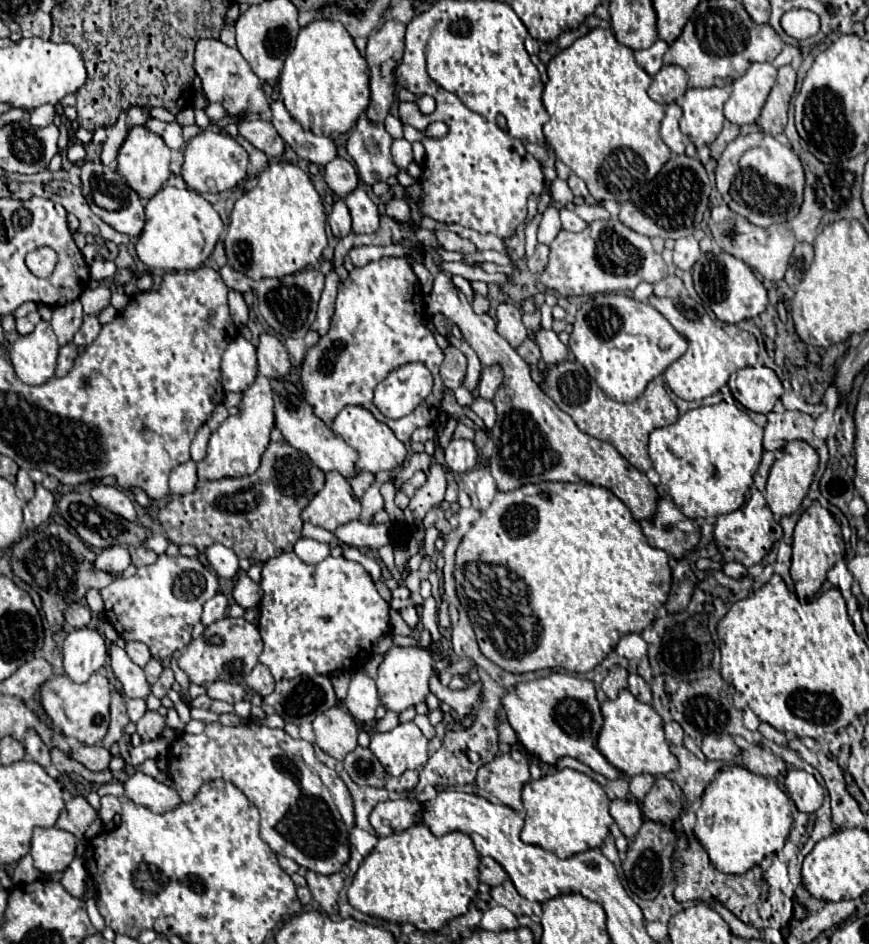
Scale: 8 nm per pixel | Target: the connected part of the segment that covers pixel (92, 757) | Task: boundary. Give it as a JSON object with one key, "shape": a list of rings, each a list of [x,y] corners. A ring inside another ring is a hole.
{"shape":[[[98,743],[98,745],[92,745],[92,747],[72,751],[72,759],[80,761],[84,767],[88,767],[92,771],[102,771],[102,769],[108,767],[112,755],[102,743]]]}

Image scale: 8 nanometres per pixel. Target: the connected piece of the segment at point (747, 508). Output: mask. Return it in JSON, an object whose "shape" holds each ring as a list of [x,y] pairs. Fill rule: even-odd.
{"shape":[[[758,489],[750,491],[750,497],[740,509],[720,515],[714,529],[714,541],[724,555],[724,561],[738,561],[744,567],[752,567],[760,563],[774,545],[774,541],[778,539],[782,539],[782,527],[776,523],[764,495]]]}

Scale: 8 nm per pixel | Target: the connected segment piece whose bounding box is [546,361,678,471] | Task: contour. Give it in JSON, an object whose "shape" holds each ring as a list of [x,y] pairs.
{"shape":[[[562,361],[546,371],[548,397],[568,413],[574,423],[588,435],[612,443],[618,453],[632,463],[638,471],[648,471],[652,461],[648,457],[648,435],[658,427],[672,425],[678,419],[678,409],[662,383],[648,383],[644,395],[632,403],[618,403],[604,395],[604,391],[590,379],[586,369],[578,361]]]}

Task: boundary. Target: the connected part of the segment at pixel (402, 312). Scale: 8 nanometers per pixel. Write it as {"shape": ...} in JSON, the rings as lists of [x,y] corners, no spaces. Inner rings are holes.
{"shape":[[[402,255],[402,257],[384,257],[380,261],[368,263],[366,267],[356,267],[350,271],[348,279],[344,279],[338,285],[338,297],[336,297],[336,311],[332,317],[332,325],[328,335],[320,337],[320,341],[308,349],[306,355],[306,363],[302,367],[302,391],[304,391],[304,399],[306,403],[312,407],[314,415],[320,417],[326,425],[332,425],[334,417],[340,413],[340,409],[344,409],[346,405],[360,405],[366,407],[368,411],[374,413],[376,419],[380,419],[382,423],[386,423],[394,435],[408,445],[410,443],[410,435],[414,433],[414,429],[418,427],[426,427],[432,423],[432,419],[438,415],[438,411],[426,403],[426,399],[406,417],[402,419],[388,419],[384,417],[378,407],[372,403],[374,397],[374,389],[376,385],[388,377],[390,371],[394,371],[396,367],[408,365],[408,363],[424,363],[432,377],[434,377],[434,397],[440,397],[442,389],[436,387],[436,383],[442,383],[440,375],[438,375],[438,367],[444,359],[442,349],[436,345],[434,335],[430,333],[430,329],[424,323],[424,297],[420,291],[420,281],[412,271],[412,263],[414,259],[410,255]]]}

